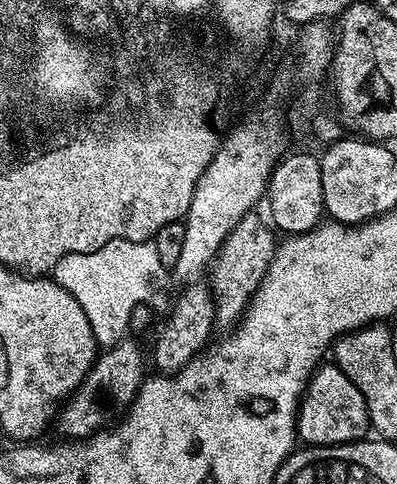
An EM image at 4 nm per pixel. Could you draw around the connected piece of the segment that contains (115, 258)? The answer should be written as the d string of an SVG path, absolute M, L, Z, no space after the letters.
M115 239L90 253L74 253L58 260L54 278L82 305L94 329L97 344L107 349L115 347L129 334L132 314L138 306L147 304L152 295L152 282L162 274L158 253L151 242L135 243Z

